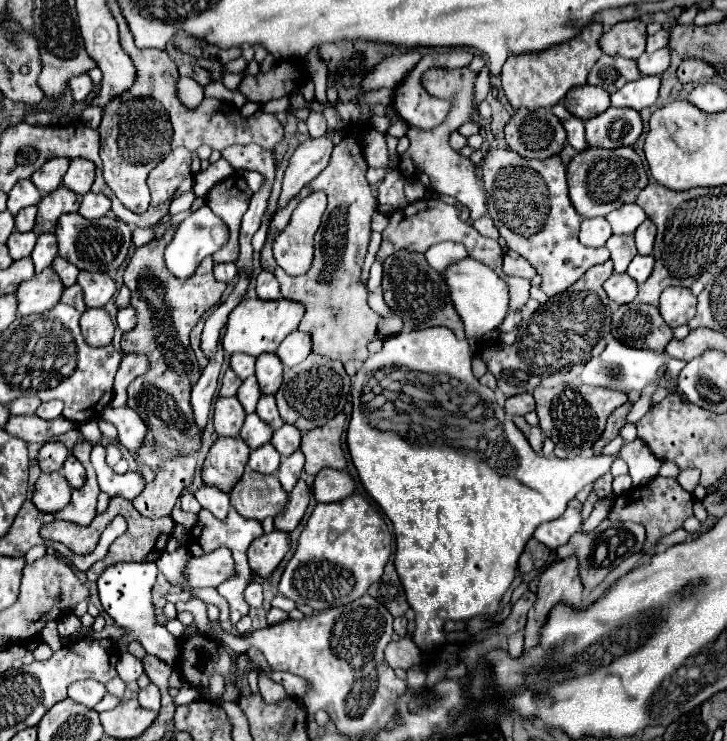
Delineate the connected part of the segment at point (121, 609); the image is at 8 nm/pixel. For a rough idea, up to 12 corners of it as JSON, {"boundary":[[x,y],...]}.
{"boundary":[[117,563],[97,581],[109,617],[177,669],[179,643],[155,621],[155,563]]}

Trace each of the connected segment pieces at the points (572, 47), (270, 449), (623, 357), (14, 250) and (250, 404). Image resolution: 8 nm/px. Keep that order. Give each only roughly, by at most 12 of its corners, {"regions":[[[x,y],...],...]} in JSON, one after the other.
{"regions":[[[591,23],[541,55],[511,55],[501,83],[513,109],[553,107],[603,55]],[[271,443],[253,449],[249,467],[275,473],[279,453]],[[615,339],[591,359],[581,381],[629,393],[657,377],[677,391],[685,361],[631,349]],[[13,231],[7,247],[13,259],[29,257],[37,235]],[[247,377],[237,391],[247,413],[253,413],[261,391],[257,379]]]}

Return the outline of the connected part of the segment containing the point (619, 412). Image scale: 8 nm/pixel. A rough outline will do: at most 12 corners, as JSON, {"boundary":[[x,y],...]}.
{"boundary":[[631,401],[617,407],[609,419],[601,439],[595,443],[595,453],[601,453],[621,427],[631,411]]}

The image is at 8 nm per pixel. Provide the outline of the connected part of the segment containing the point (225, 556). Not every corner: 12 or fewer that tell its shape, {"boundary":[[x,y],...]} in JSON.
{"boundary":[[231,551],[193,557],[183,579],[189,587],[217,587],[233,575]]}

